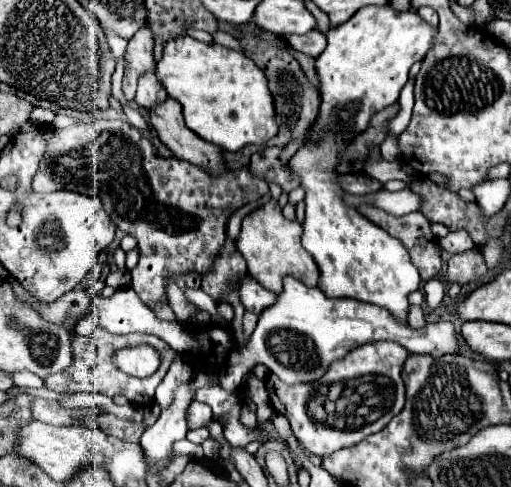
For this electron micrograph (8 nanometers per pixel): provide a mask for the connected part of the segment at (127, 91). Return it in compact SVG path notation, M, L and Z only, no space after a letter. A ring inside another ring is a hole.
M142 27L128 43L126 51L126 69L122 79L122 93L126 101L132 101L136 95L138 77L146 71L152 71L156 67L154 55L152 55L152 33L148 27Z

